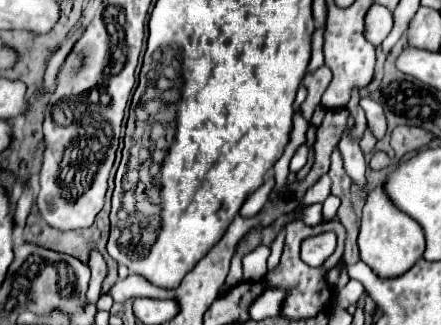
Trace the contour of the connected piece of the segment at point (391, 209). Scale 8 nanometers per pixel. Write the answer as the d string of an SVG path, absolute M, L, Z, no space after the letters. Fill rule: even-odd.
M375 188L367 196L357 242L359 242L361 260L371 270L375 270L379 278L395 278L399 274L405 274L407 270L411 270L411 266L415 266L415 262L425 252L425 238L419 224L401 210L397 210L381 188Z

